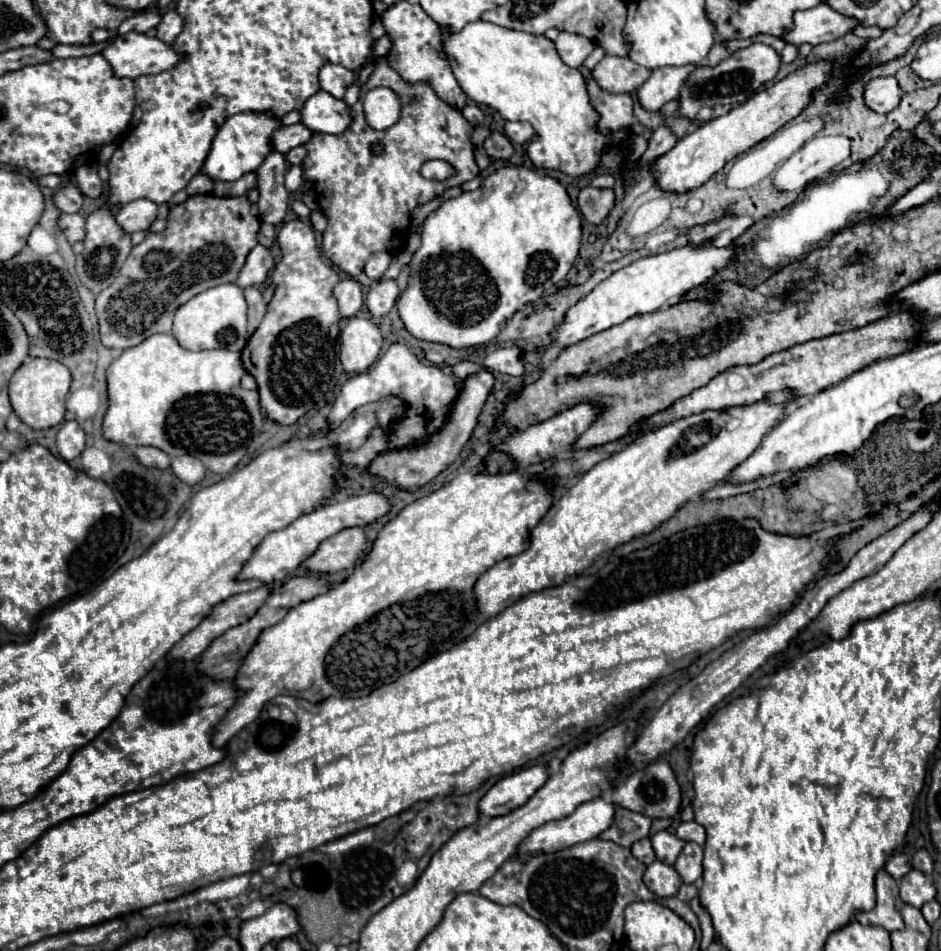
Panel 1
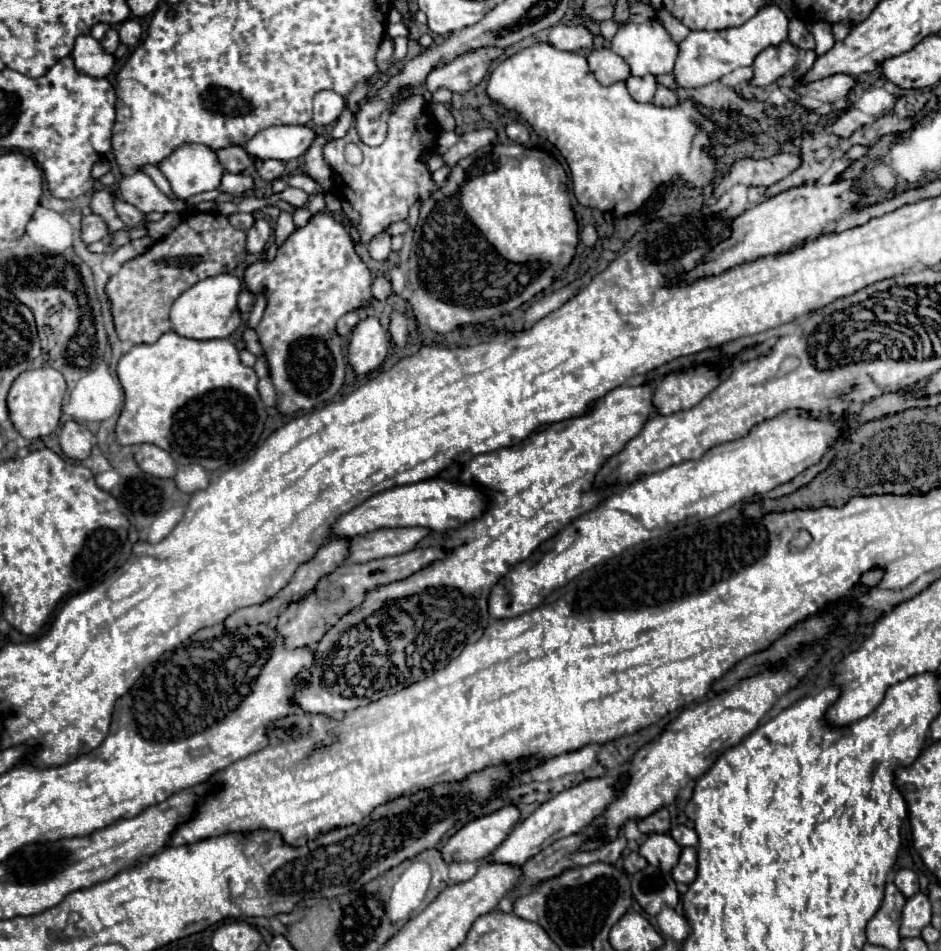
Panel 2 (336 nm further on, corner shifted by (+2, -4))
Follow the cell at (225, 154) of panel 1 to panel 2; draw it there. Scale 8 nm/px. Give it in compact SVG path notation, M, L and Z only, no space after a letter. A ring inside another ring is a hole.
M182 144L158 162L158 170L166 176L172 192L180 200L188 200L206 190L216 190L224 174L214 150L202 144Z

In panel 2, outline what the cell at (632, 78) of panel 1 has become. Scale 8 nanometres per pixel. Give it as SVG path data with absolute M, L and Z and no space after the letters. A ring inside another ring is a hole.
M596 48L588 56L588 66L596 80L604 86L610 86L614 82L626 80L630 76L628 64L610 48Z

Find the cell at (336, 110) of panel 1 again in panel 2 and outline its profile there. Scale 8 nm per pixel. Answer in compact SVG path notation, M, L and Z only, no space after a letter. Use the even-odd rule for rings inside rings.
M272 126L252 136L242 148L248 156L258 160L282 160L302 156L314 140L314 132L308 126Z

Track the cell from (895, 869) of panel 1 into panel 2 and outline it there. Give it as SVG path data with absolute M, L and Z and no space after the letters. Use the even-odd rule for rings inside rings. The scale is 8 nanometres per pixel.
M906 868L898 870L894 876L894 884L906 898L910 898L910 896L914 896L914 892L918 892L918 876L912 870L906 870Z

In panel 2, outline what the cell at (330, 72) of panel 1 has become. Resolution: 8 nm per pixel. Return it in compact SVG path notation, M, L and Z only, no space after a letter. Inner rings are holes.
M322 90L314 96L314 118L312 122L316 126L328 126L328 124L334 124L338 120L338 116L342 114L346 106L346 100L332 92L332 90Z

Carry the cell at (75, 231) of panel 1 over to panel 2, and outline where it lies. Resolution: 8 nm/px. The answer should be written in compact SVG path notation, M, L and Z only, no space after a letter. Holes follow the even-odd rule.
M88 214L88 216L82 218L82 240L84 240L86 244L92 244L92 242L98 242L98 240L106 238L108 232L110 232L110 230L108 230L106 222L104 222L100 216Z

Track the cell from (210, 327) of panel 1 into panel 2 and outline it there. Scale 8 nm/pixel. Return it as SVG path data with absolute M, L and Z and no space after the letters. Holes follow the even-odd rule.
M232 274L212 276L194 284L186 292L182 292L182 296L178 296L178 300L172 304L172 310L170 310L172 330L180 336L194 338L194 340L228 338L242 322L236 306L238 294L240 294L240 280Z

